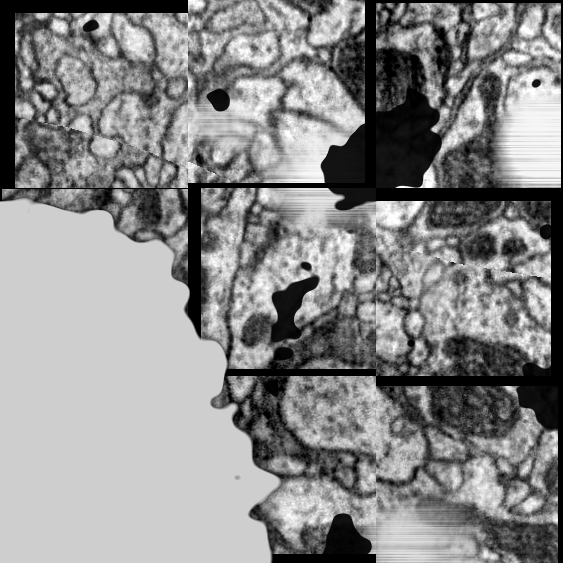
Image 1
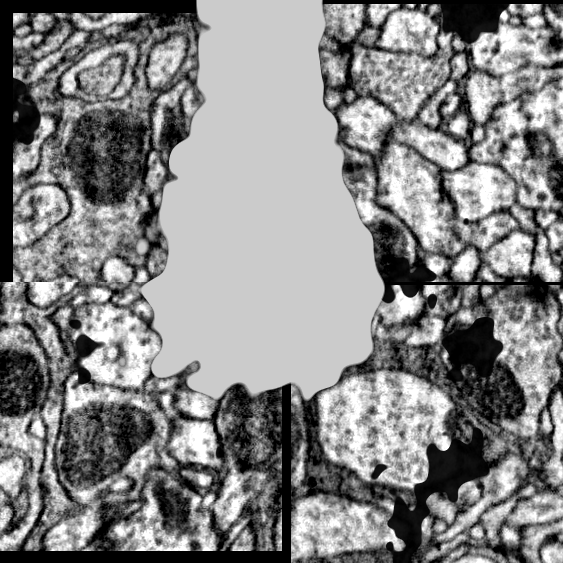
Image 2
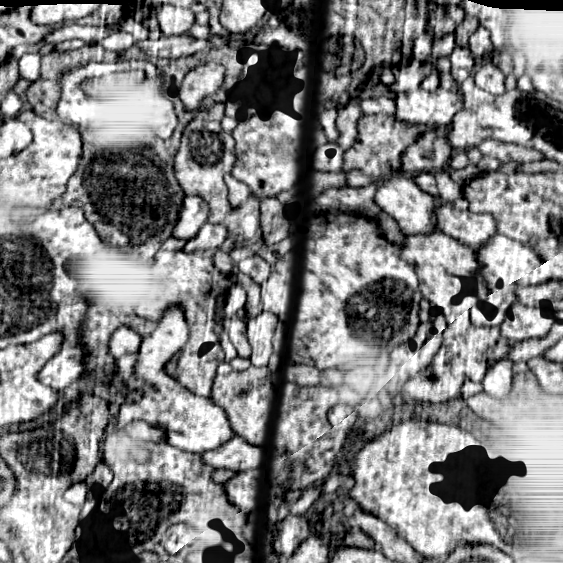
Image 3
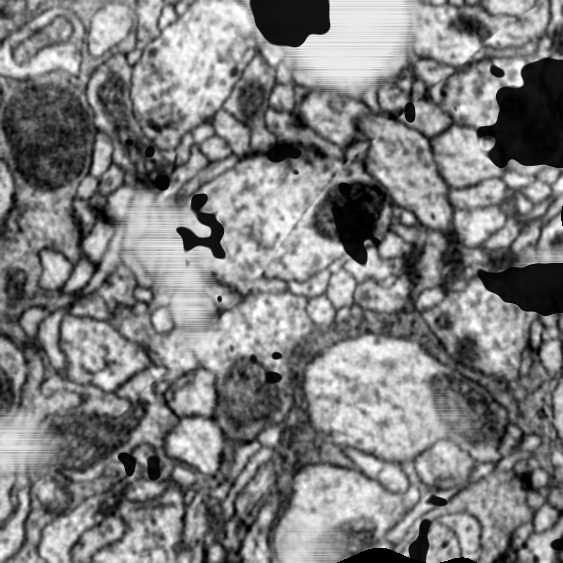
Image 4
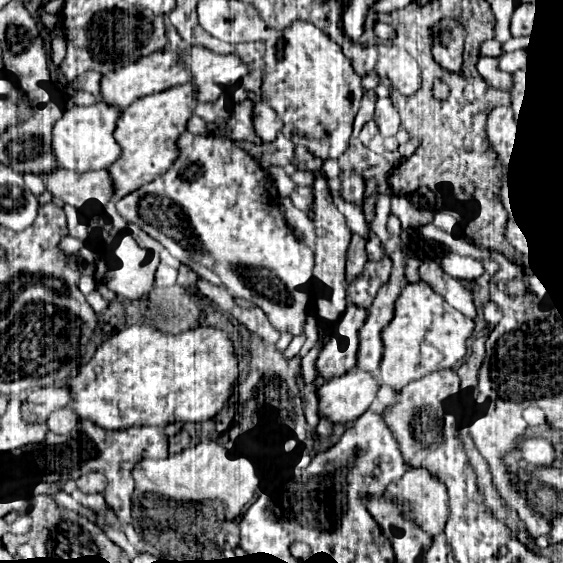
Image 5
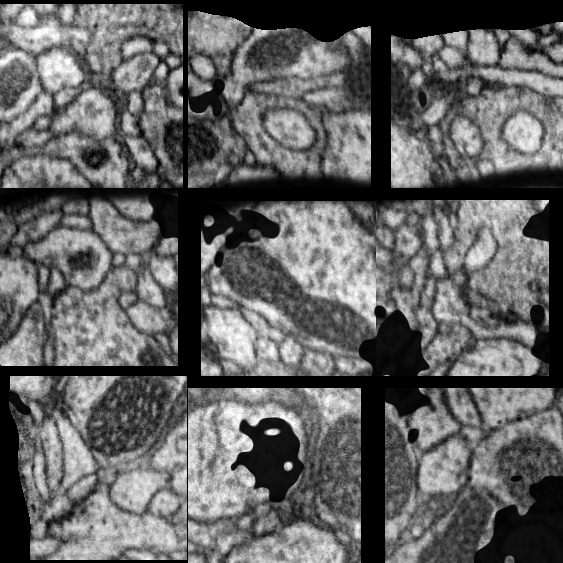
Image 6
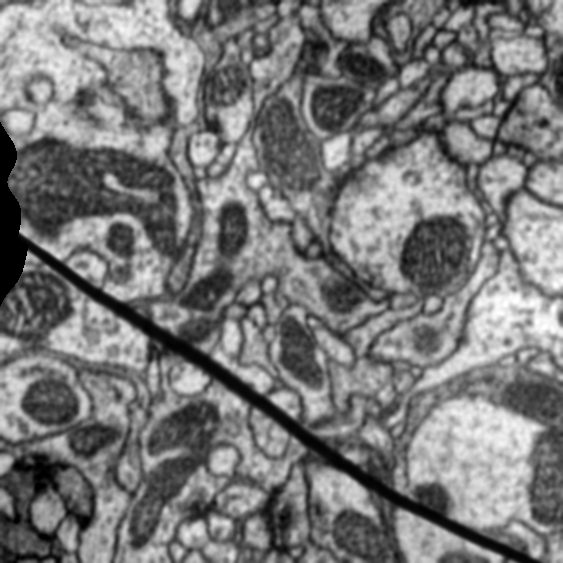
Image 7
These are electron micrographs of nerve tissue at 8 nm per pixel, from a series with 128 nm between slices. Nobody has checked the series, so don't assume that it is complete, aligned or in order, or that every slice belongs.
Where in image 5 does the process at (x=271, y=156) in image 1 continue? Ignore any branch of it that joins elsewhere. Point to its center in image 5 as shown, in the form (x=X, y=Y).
(x=217, y=113)

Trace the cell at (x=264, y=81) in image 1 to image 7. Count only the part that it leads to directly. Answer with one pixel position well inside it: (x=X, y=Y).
(x=502, y=176)

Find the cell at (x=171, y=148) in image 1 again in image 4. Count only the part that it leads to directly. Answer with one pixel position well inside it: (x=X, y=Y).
(x=184, y=77)

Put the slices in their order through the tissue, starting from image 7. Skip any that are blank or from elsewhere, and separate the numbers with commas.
7, 3, 4, 2, 6, 5, 1

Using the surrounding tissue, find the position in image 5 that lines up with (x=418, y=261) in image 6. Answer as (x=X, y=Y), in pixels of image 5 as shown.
(x=348, y=215)

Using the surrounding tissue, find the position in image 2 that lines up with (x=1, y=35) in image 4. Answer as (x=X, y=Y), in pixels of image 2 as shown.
(x=62, y=50)

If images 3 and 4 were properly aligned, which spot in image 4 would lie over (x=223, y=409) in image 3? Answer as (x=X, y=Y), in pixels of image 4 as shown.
(x=149, y=341)

